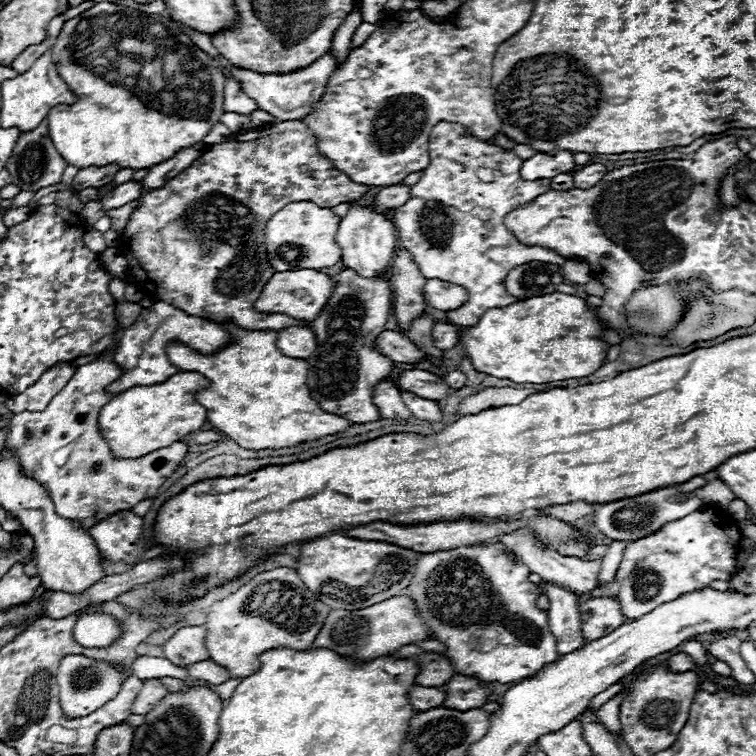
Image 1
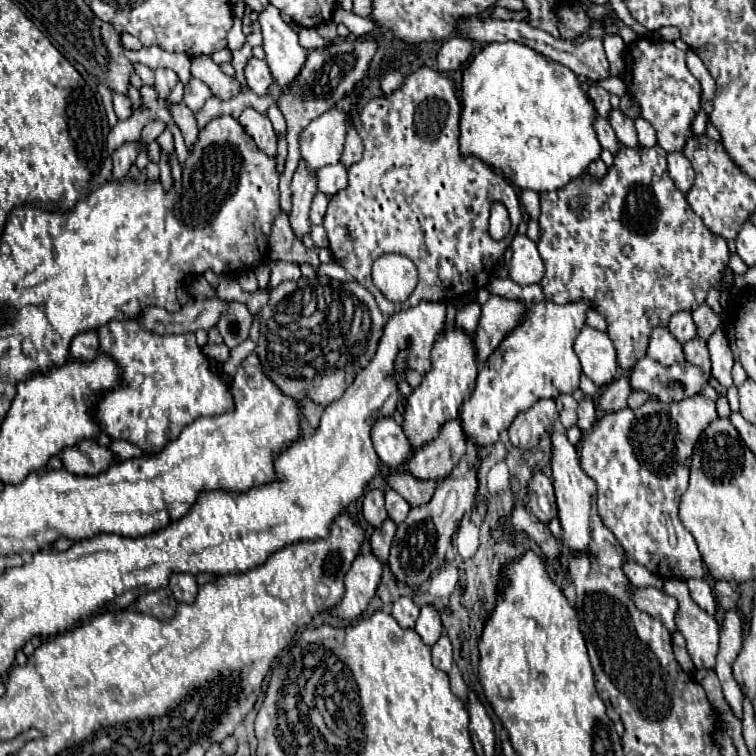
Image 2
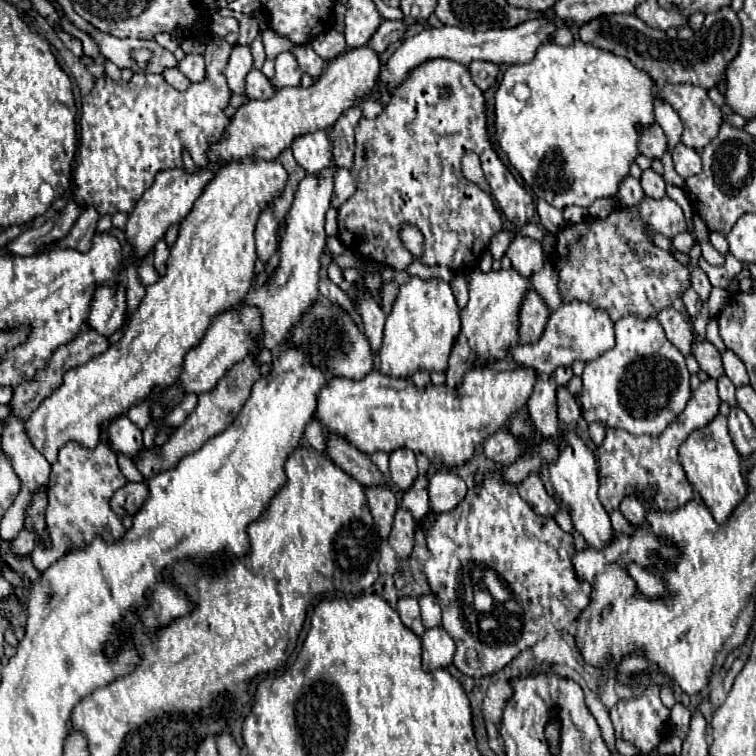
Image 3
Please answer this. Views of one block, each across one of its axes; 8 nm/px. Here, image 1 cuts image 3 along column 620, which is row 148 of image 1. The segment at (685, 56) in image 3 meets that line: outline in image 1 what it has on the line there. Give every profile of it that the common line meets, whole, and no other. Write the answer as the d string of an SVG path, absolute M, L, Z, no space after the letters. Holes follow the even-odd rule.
M44 120L32 132L24 132L18 138L14 152L6 164L8 172L12 172L12 184L18 186L20 190L40 190L40 188L46 188L52 184L60 184L66 166L68 164L64 162L64 158L60 156L60 152L56 150L56 146L48 134L48 120Z

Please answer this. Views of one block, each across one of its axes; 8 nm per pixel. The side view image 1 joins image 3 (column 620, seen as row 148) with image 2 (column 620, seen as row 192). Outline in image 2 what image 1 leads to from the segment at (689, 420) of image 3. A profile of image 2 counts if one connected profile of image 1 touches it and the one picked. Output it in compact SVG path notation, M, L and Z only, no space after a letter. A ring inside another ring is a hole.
M704 394L672 402L668 408L650 398L640 408L624 408L620 412L604 414L602 420L596 422L596 426L583 437L580 444L580 465L598 484L598 512L600 516L604 516L604 524L612 528L614 536L620 540L626 556L632 562L646 566L652 574L664 580L690 580L704 576L702 556L698 552L696 540L678 518L678 504L680 496L688 488L688 470L692 464L690 458L694 444L702 430L716 418L716 404ZM666 418L670 418L672 424L666 426Z

